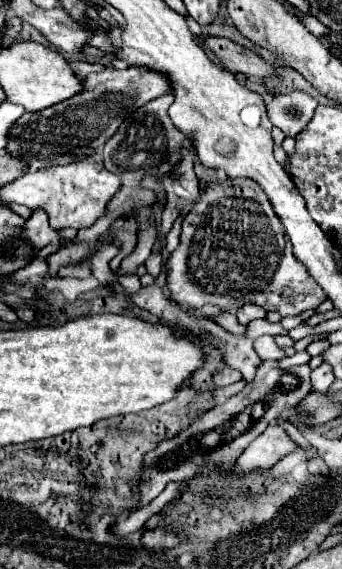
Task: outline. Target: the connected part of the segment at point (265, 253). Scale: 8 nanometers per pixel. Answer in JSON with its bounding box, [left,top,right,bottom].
[166,179,326,317]

